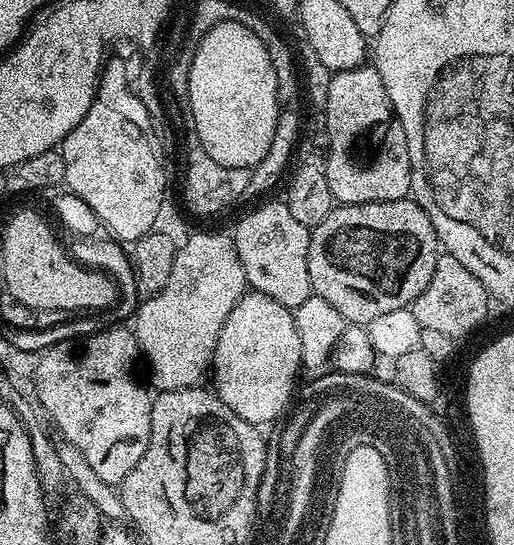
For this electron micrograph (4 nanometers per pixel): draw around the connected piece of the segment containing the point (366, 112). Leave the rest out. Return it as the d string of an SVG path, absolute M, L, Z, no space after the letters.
M364 64L357 68L336 70L332 73L331 83L328 86L326 132L327 142L331 147L327 150L325 169L329 188L336 203L352 206L366 202L397 200L411 194L411 165L409 148L405 144L405 132L401 128L399 119L395 117L395 110L391 107L391 101L385 92L385 84L374 65Z

